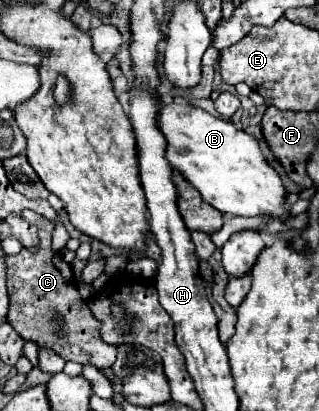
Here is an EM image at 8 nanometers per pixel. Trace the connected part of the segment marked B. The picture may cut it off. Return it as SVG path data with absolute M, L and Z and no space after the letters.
M174 101L162 103L158 121L168 141L166 157L170 165L178 169L214 209L240 217L278 217L282 221L290 217L290 209L286 207L288 191L280 175L264 159L252 135L238 131L226 119Z

